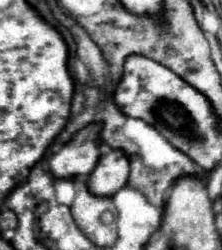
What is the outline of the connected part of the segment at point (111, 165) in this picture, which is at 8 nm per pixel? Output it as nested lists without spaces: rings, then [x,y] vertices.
[[[109,150],[99,158],[97,168],[89,174],[87,186],[97,196],[113,196],[127,184],[129,162],[123,150]]]

